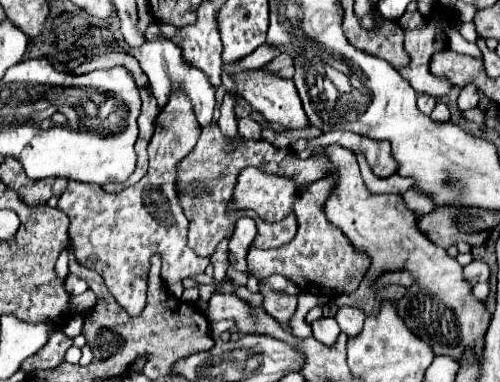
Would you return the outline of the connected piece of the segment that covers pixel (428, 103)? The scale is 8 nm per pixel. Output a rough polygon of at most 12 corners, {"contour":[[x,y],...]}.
{"contour":[[418,94],[418,110],[430,114],[438,98]]}

